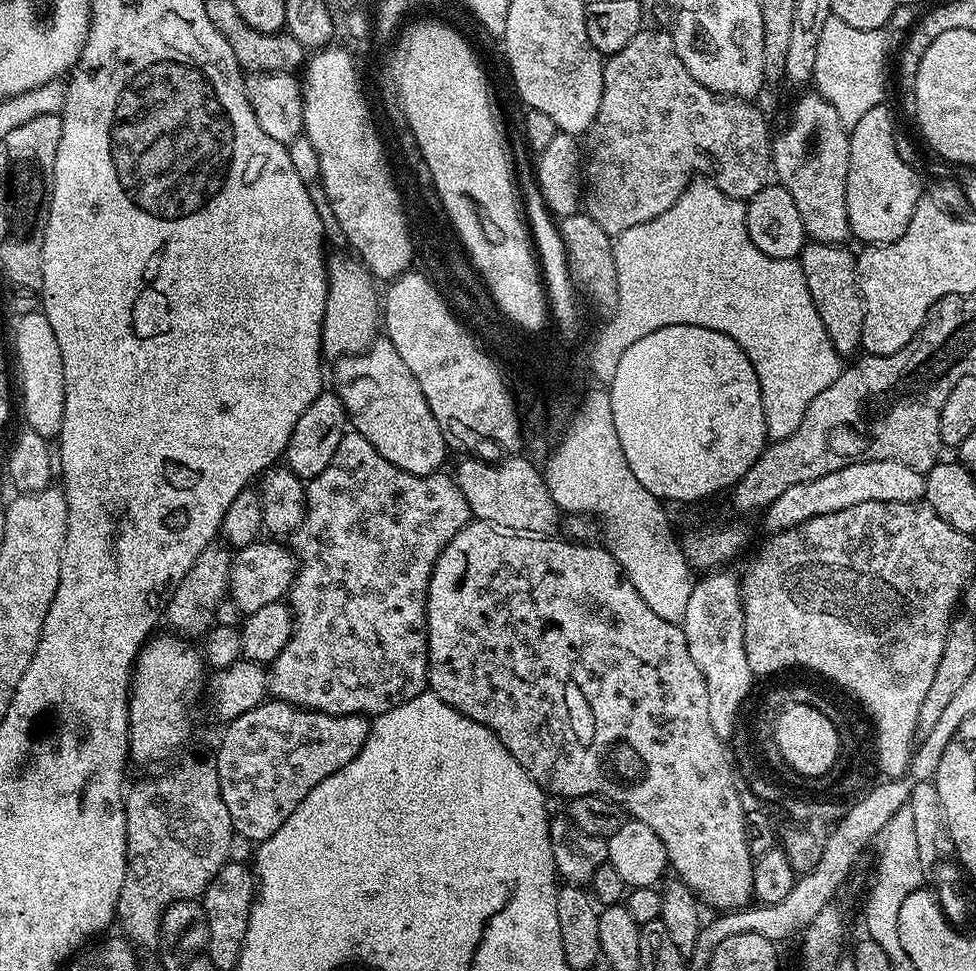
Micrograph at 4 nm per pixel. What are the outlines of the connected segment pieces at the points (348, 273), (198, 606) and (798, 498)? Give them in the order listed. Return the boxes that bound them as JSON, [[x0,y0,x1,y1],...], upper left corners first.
[[320,254,382,362],[166,542,233,638],[763,460,926,533]]

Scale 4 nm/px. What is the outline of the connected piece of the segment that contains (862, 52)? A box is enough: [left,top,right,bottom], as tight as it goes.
[811,15,888,130]

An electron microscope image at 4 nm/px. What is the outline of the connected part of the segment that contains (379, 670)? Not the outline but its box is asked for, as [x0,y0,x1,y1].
[268,430,473,718]

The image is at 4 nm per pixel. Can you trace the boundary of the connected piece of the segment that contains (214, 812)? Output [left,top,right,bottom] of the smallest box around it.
[116,759,235,949]

